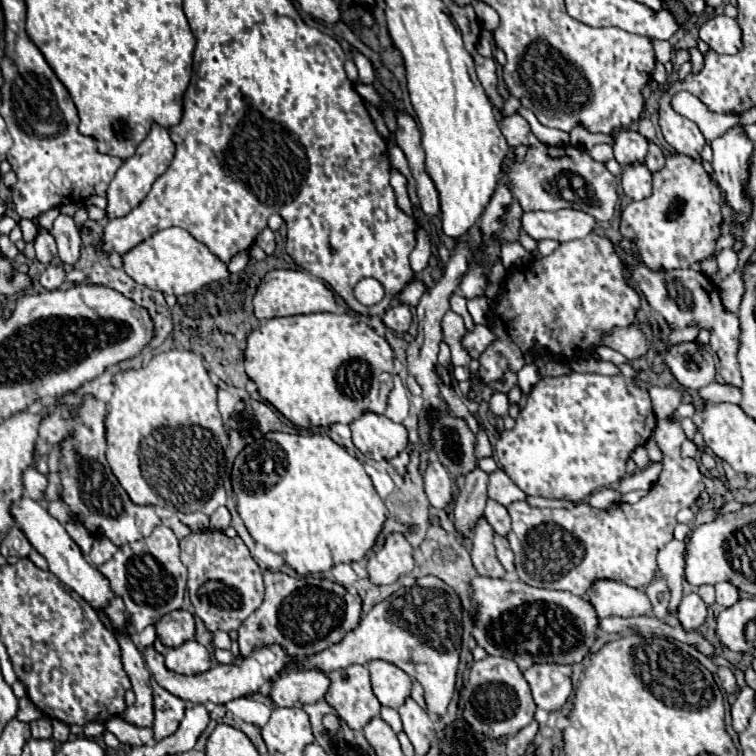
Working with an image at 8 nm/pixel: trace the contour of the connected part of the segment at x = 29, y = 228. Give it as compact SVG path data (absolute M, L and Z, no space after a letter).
M20 220L18 222L18 226L22 228L22 232L24 232L24 242L32 242L34 238L36 238L36 234L38 234L38 228L36 228L36 224L32 222L32 220Z

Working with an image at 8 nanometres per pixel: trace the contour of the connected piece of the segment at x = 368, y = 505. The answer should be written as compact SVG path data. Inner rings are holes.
M268 432L260 440L248 444L236 456L230 482L236 496L236 510L250 536L258 544L280 554L298 574L326 572L334 564L350 564L364 558L374 546L388 514L382 498L376 494L370 482L370 476L364 472L364 466L334 440L320 434L302 436Z

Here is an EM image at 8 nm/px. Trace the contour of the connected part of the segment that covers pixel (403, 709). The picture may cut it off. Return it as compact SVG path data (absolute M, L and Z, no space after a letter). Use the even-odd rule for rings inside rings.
M406 698L406 702L398 708L398 714L402 716L404 732L410 738L416 754L426 754L430 742L436 738L432 720L426 714L426 710L420 708L412 698Z

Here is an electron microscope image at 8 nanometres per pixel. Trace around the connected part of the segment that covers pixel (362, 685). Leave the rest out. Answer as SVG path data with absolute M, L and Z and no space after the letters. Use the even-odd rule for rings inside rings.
M354 664L328 674L330 688L324 700L336 708L338 716L352 728L362 730L368 720L380 716L380 704L370 688L370 674L364 666Z

